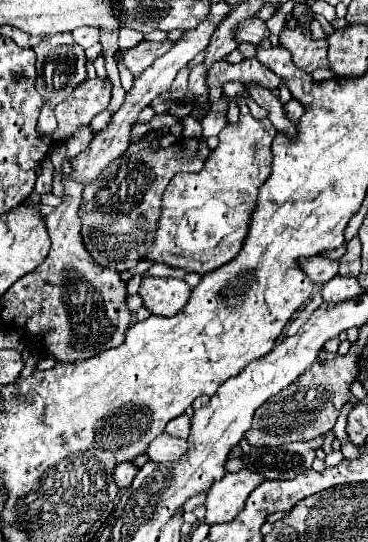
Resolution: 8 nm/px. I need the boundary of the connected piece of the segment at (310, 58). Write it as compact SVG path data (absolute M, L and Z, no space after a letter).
M299 28L287 30L279 34L281 46L287 48L293 56L293 62L305 72L313 72L317 68L329 68L327 62L327 40L311 40L309 32L301 32Z

